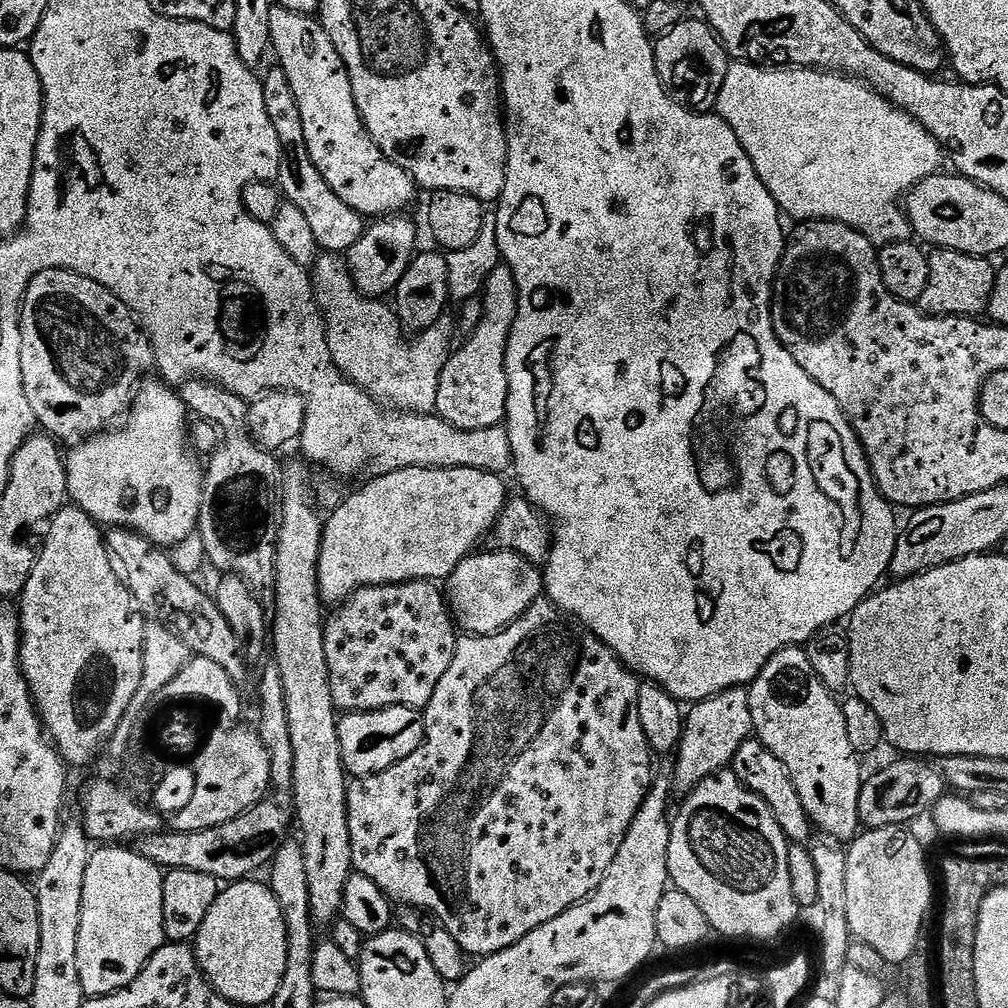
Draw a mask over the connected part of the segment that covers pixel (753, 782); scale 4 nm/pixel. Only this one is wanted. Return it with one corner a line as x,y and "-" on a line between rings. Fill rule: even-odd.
750,738
738,746
738,754
734,754
730,770
746,788
758,793
766,806
770,806
778,826
782,826
791,843
807,845
813,839
813,822
806,814
806,806
802,806
802,798
798,798
798,789
794,787
794,778
790,778
790,770
782,766
782,758
774,758
774,754
770,754
770,750
766,750
760,740

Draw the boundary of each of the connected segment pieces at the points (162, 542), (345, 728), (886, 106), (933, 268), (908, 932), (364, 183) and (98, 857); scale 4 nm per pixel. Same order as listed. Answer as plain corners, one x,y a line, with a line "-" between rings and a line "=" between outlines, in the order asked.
149,379
137,391
125,428
116,426
71,445
72,453
69,451
66,456
68,494
71,503
97,524
130,528
168,550
197,531
204,501
204,468
201,461
200,464
196,461
197,453
190,447
190,413
179,391
163,379
155,379
=
383,708
373,712
345,712
338,720
338,742
344,759
344,770
349,777
373,776
382,770
390,770
402,758
410,758
424,741
424,718
414,708
=
732,62
728,66
726,82
716,99
714,112
734,130
734,134
738,138
738,142
742,142
750,162
754,162
754,170
758,170
758,178
762,178
766,190
770,190
774,202
785,217
793,216
793,221
796,222
837,220
839,224
845,224
858,230
871,244
877,246
897,244
903,240
911,241
913,239
912,224
908,220
908,213
902,201
916,184
920,184
926,177
941,171
940,152
942,153
942,146
910,114
903,112
901,108
889,102
882,94
872,91
864,81
819,68
761,66
756,62
=
936,248
928,257
930,278
928,279
926,290
922,294
922,298
918,302
919,307
929,316
979,317
987,309
992,297
992,291
994,290
997,269
995,267
992,268
992,264
993,261
991,259
982,256
962,254
958,250
950,250
949,248
=
895,824
885,828
868,828
851,841
846,862
846,918
853,937
859,943
874,946
889,965
903,965
921,943
920,931
932,904
932,876
928,873
928,860
924,848
907,827
=
279,6
273,7
270,14
270,38
271,51
274,56
276,52
277,58
280,59
277,60
279,67
283,68
286,78
290,81
294,98
298,102
298,114
302,114
302,134
306,134
306,150
314,166
318,166
322,178
330,182
330,190
334,190
334,194
338,194
338,198
342,198
346,206
358,210
365,218
383,218
408,210
416,192
418,193
418,185
409,172
402,170
402,166
386,158
386,154
366,130
364,119
354,102
350,74
319,19
303,12
291,12
=
100,846
97,849
88,857
86,882
82,882
82,922
78,926
78,978
82,978
82,990
88,998
130,986
150,957
166,942
162,922
164,872
131,847

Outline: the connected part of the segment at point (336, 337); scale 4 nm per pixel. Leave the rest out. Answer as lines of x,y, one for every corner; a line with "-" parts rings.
334,252
317,255
310,275
320,311
324,313
324,324
328,327
332,361
345,377
393,409
431,413
438,402
442,370
454,351
452,324
448,318
441,318
434,326
413,335
413,340
407,340
406,329
396,316
395,307
375,296
362,295
343,255

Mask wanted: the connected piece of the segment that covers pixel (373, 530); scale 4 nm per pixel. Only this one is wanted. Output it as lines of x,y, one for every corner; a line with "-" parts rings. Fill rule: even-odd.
403,468
387,472
381,476
371,477
353,496
348,496
332,512
332,517
324,520
324,537
320,547
318,558
318,586
320,587
320,598
325,605
339,606
353,596
359,588
366,586
382,586
383,584
404,584
408,580
431,580
433,582
447,581
451,572
463,559
471,556
481,546
480,539
491,533
496,526
497,518
502,514
504,505
510,499
508,488
504,485
503,475
478,470
477,468

